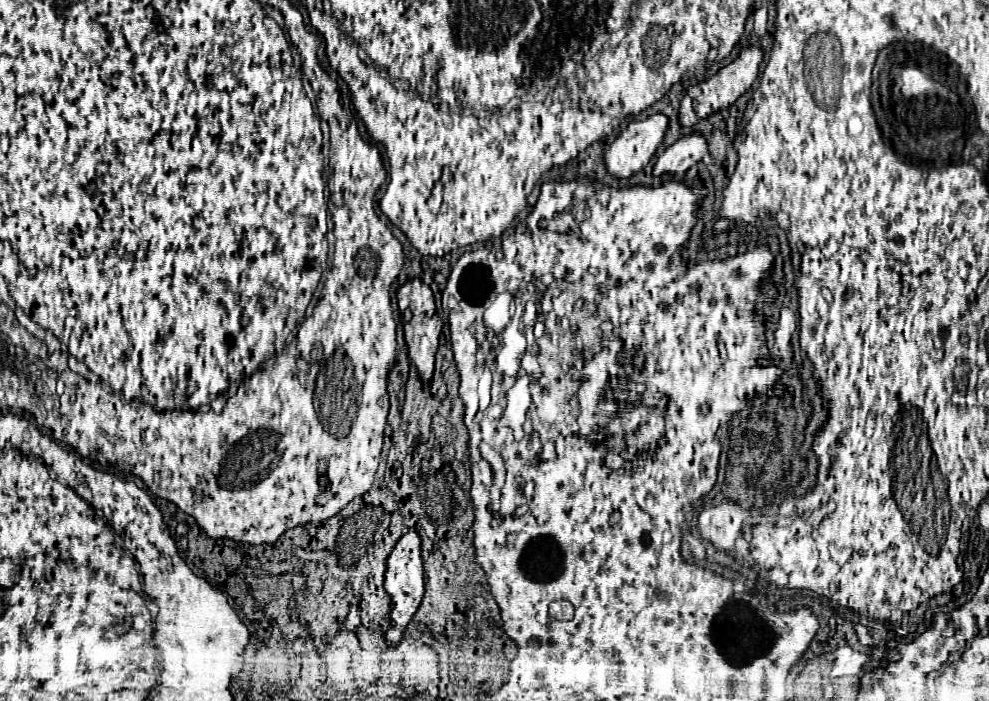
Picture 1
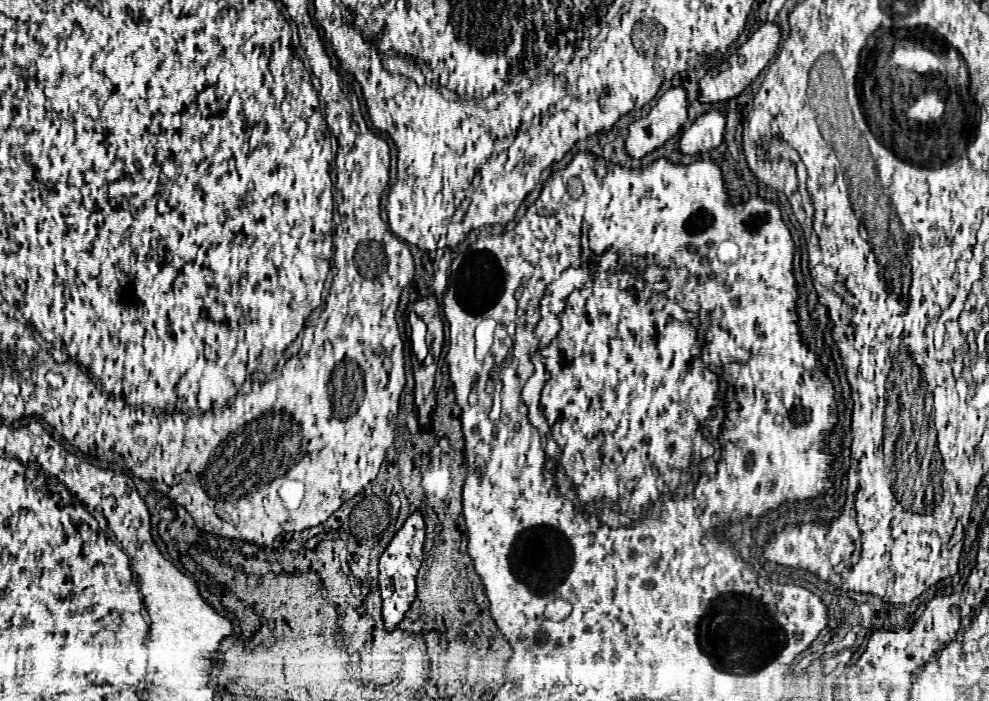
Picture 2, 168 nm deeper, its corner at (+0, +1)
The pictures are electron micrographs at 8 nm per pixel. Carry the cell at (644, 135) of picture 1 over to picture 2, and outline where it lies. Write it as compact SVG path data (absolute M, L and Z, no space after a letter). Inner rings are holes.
M681 85L671 87L661 95L657 105L645 117L629 125L625 153L631 159L643 159L647 153L659 149L667 139L677 135L685 121L687 93Z

